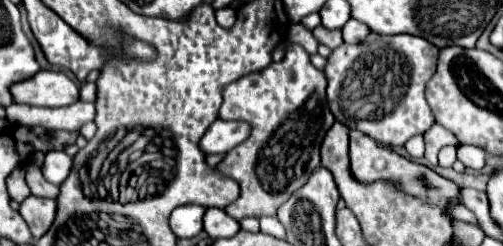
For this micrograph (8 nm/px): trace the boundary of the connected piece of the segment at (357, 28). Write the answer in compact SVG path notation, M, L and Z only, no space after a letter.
M349 20L347 22L347 26L343 26L343 40L347 42L347 44L359 44L359 42L363 42L365 40L365 36L369 34L369 28L365 26L365 24L361 24L361 22L357 22L357 20Z

